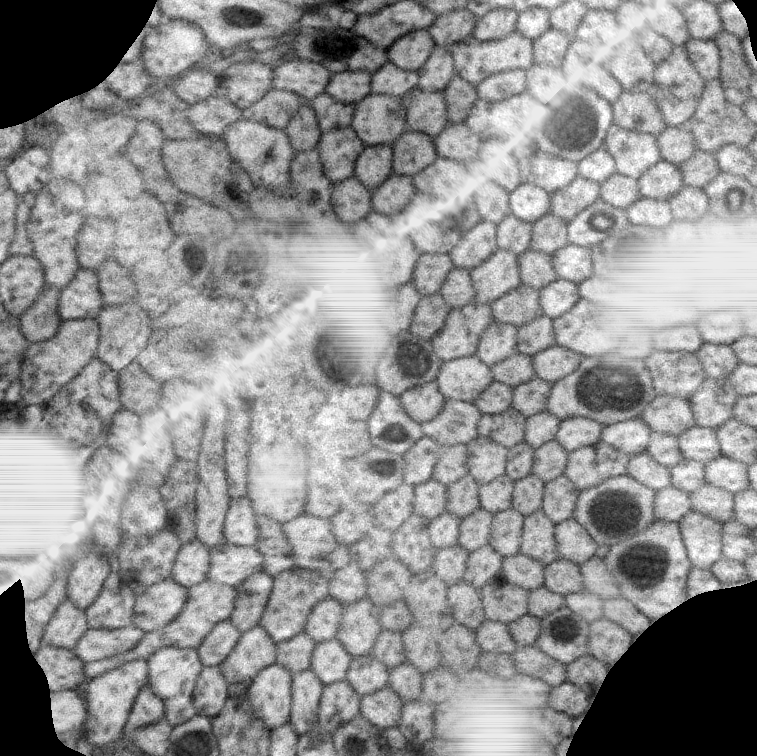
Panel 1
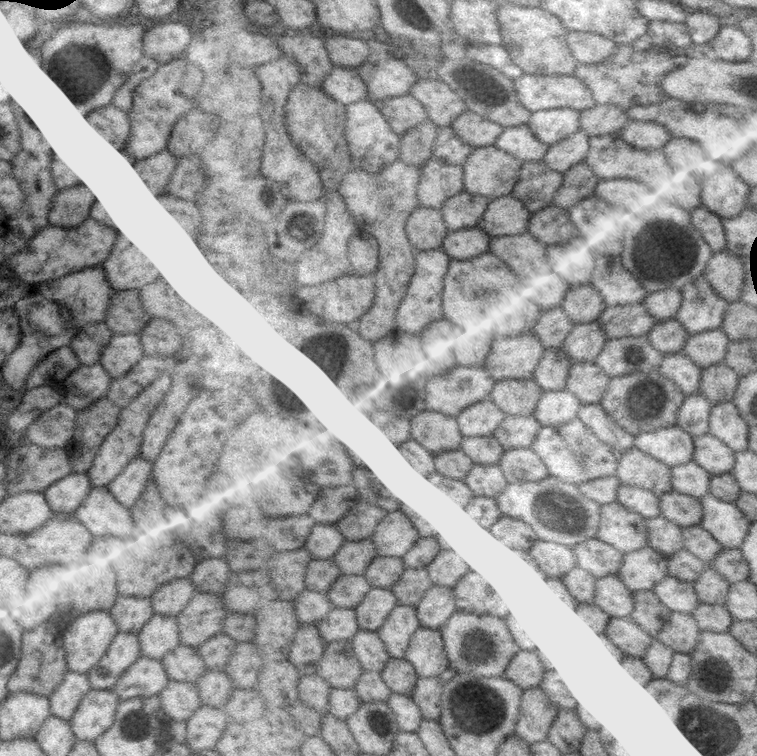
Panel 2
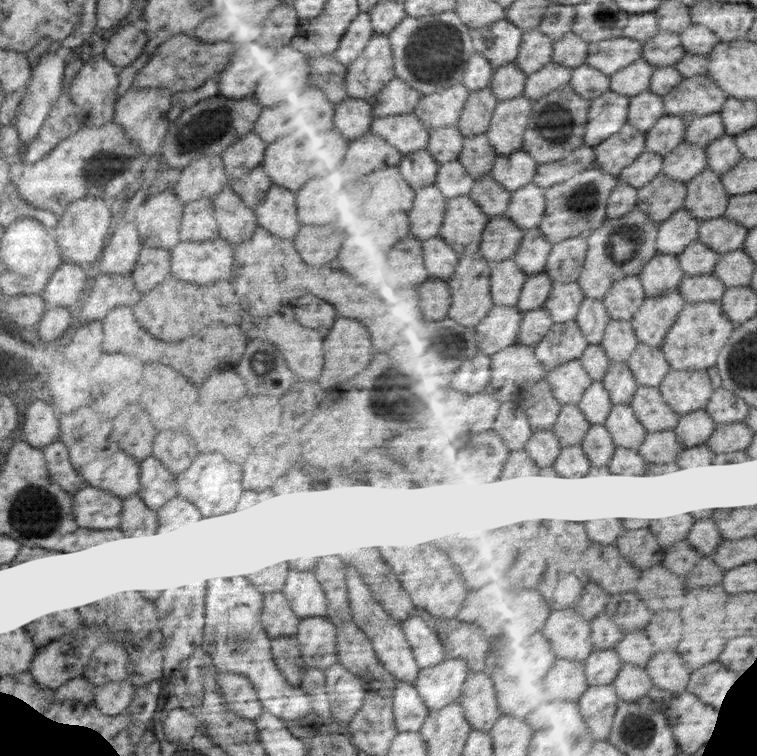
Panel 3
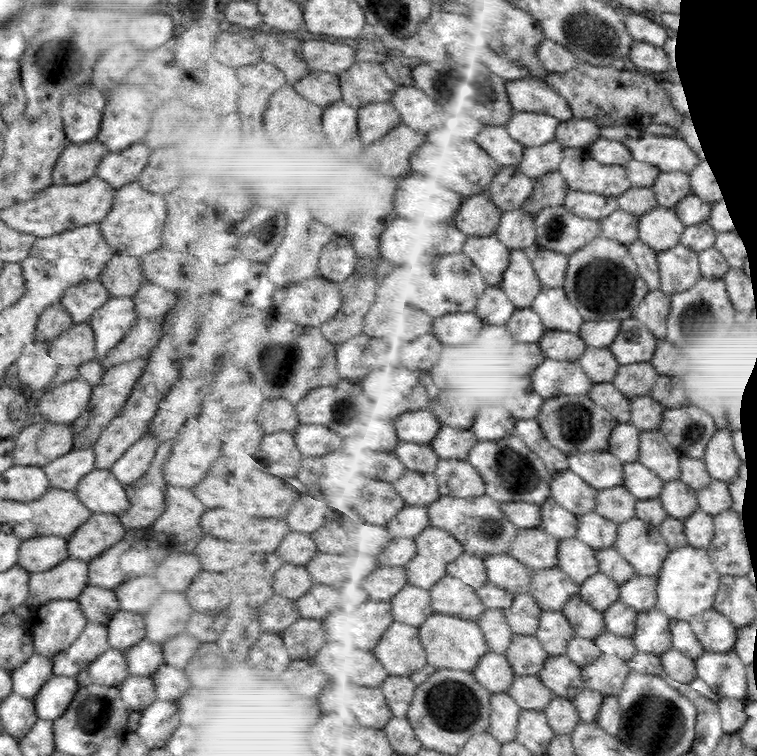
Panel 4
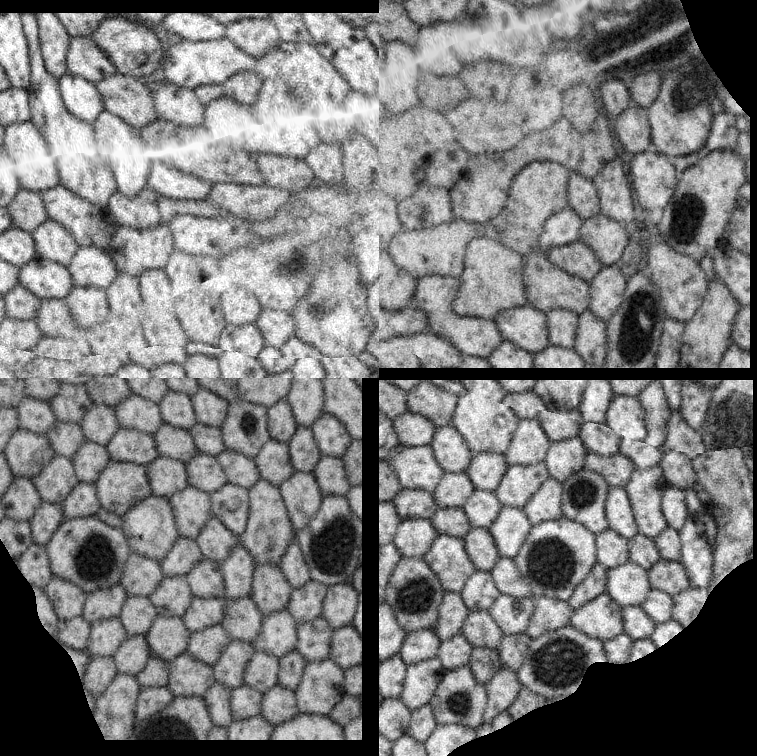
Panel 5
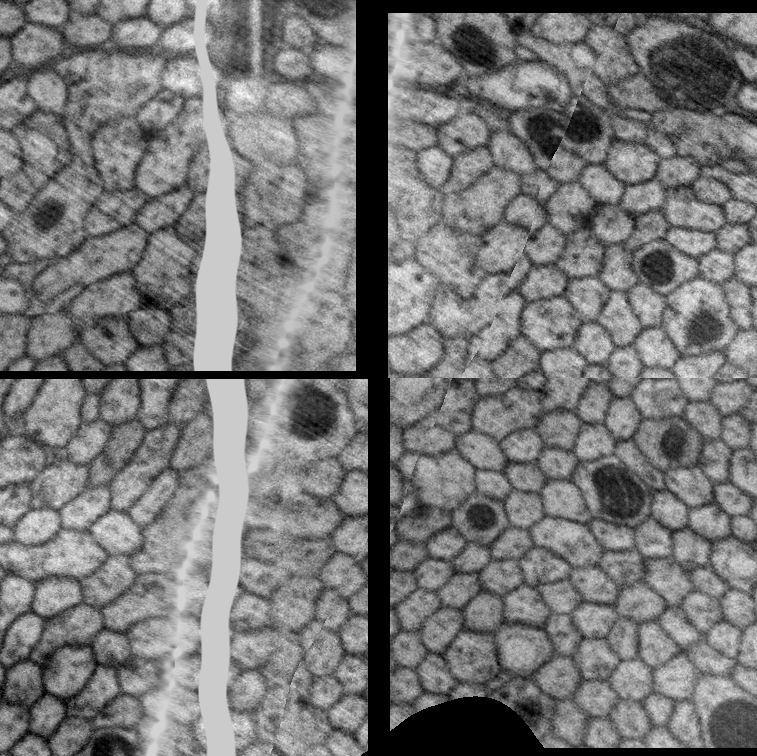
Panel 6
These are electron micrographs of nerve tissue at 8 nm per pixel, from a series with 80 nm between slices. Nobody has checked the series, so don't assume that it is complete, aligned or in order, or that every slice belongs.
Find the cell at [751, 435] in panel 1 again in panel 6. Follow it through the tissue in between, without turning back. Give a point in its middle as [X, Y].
[657, 647]

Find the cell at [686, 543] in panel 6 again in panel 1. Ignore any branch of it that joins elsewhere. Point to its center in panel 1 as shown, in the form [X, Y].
[725, 327]

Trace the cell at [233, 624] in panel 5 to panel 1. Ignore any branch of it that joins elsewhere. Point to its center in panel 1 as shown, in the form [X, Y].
[715, 401]

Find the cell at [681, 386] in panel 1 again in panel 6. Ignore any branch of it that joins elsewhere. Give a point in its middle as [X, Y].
[624, 567]

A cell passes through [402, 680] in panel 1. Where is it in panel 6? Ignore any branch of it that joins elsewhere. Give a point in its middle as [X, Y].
[184, 705]

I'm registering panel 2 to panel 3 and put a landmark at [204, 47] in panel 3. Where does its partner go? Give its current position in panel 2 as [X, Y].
[556, 46]

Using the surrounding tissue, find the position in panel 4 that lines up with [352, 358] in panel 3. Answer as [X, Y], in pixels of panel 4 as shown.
[302, 311]

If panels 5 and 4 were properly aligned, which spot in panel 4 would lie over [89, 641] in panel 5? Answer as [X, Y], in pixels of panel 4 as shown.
[525, 747]

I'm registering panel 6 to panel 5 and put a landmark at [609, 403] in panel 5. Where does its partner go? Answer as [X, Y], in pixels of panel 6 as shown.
[610, 174]

